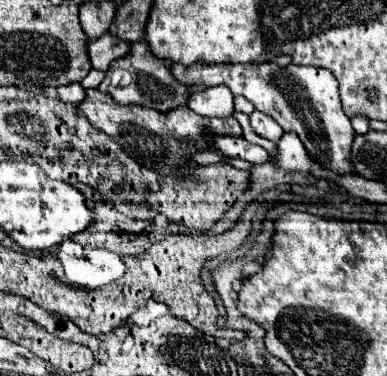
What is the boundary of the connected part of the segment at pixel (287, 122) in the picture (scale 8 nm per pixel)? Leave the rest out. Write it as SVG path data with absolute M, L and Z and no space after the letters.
M195 63L195 65L171 65L177 81L187 85L227 85L233 95L247 97L257 111L275 119L285 131L299 135L307 153L325 169L347 175L353 173L351 167L351 143L355 131L351 127L349 117L341 109L339 87L331 71L319 67L297 67L285 65L279 67L275 63L247 63L247 65L231 65L231 63Z

